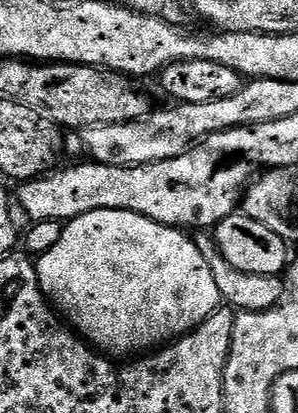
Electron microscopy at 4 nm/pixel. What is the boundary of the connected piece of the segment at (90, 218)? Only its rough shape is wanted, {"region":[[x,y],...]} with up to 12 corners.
{"region":[[123,210],[63,225],[38,289],[138,356],[220,306],[197,241]]}

